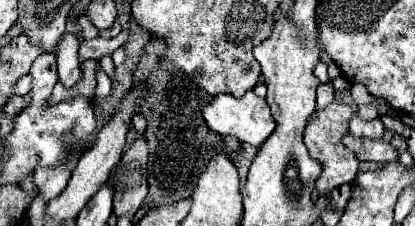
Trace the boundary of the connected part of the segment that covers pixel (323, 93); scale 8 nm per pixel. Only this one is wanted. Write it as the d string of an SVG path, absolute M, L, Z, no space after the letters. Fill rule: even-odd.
M331 83L319 85L317 87L317 109L327 107L331 101L333 101L333 85Z

